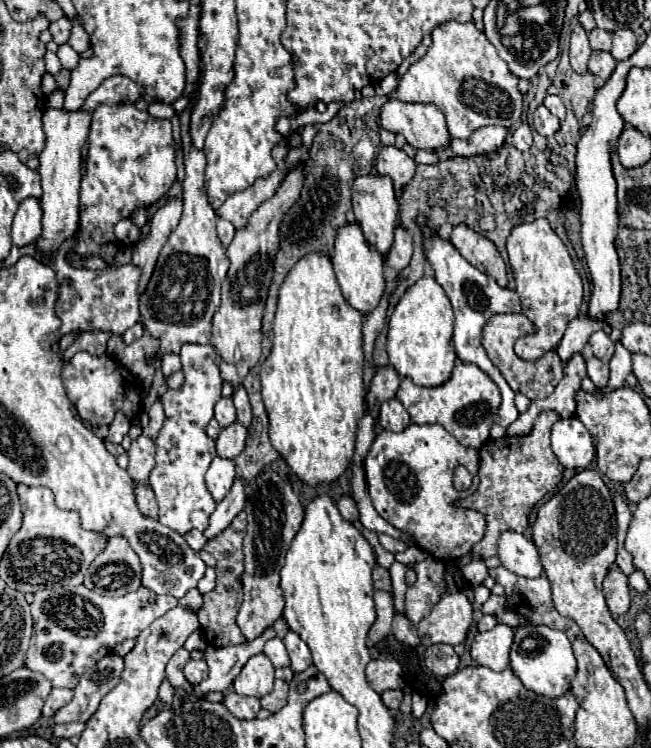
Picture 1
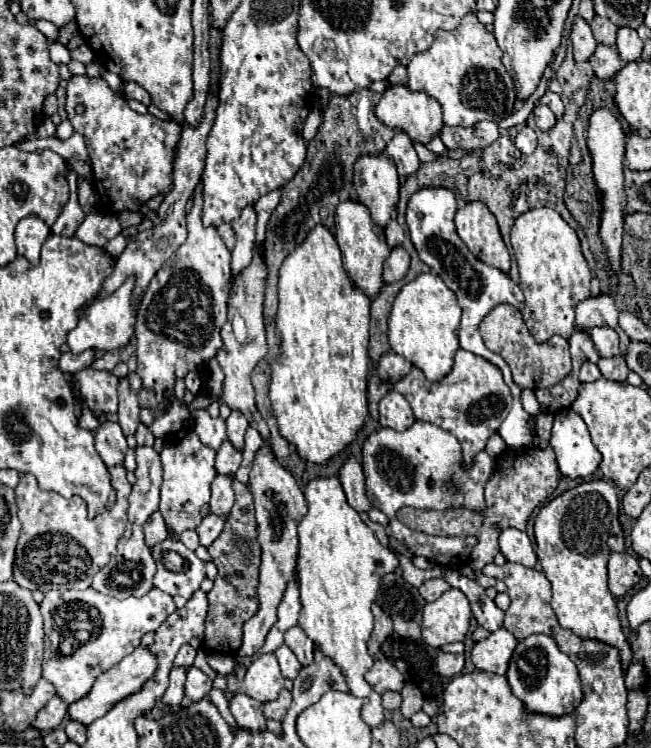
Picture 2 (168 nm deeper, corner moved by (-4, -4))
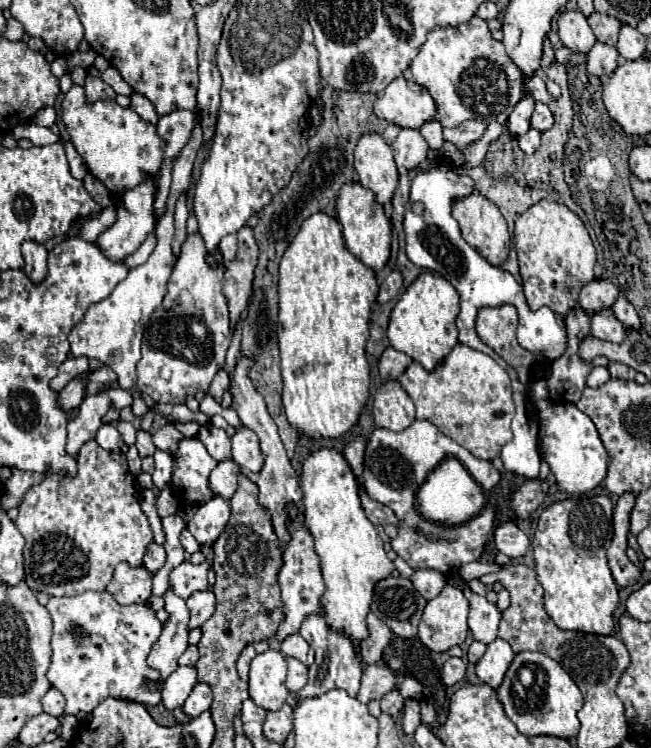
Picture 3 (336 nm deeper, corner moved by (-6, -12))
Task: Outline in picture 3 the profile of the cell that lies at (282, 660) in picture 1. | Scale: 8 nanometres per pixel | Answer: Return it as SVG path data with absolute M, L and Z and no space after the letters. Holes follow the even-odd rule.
M286 658L288 662L288 676L286 676L286 688L290 692L298 692L304 684L306 684L306 678L308 678L308 668L296 660L296 658Z

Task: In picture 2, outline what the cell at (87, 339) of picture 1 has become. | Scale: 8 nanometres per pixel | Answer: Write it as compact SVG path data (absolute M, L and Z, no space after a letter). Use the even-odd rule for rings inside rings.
M86 350L82 354L74 354L74 352L66 352L60 356L60 370L66 374L76 374L82 368L88 368L94 362L94 352Z

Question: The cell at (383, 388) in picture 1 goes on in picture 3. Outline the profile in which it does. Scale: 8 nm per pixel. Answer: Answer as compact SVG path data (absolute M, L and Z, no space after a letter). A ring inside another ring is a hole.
M386 348L386 352L380 356L378 362L378 370L382 380L398 380L398 376L412 364L412 358L394 350L394 348Z

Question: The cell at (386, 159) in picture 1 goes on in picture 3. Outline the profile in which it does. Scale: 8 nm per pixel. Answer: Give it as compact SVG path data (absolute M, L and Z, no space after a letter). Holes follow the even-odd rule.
M404 128L400 130L396 142L392 144L392 150L394 150L394 160L400 168L416 170L426 160L428 144L418 130Z

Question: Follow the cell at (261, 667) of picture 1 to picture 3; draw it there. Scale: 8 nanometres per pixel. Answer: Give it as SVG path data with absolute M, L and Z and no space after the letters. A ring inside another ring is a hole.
M278 650L258 654L250 666L248 692L256 706L264 710L280 710L286 702L288 688L284 686L286 660Z

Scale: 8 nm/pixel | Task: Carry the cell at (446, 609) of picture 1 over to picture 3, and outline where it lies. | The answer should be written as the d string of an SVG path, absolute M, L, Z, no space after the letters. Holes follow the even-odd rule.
M446 586L424 608L418 626L418 638L434 652L446 652L466 640L468 634L468 600L462 590Z

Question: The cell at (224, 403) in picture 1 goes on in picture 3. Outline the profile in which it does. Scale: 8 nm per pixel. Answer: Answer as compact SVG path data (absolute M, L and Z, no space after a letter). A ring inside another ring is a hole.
M242 426L232 436L232 458L242 470L260 472L264 460L262 460L262 452L258 448L258 436L250 428Z

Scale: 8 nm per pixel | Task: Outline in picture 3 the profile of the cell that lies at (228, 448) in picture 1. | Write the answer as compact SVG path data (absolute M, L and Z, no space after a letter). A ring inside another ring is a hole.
M222 460L210 474L210 488L214 488L216 496L232 498L236 492L238 474L240 474L240 468L234 460Z

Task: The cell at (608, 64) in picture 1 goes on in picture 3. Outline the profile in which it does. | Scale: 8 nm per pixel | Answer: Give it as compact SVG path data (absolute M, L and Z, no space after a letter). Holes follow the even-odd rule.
M596 42L594 48L586 56L588 72L592 76L596 76L596 78L606 78L618 68L618 60L620 60L620 54L618 54L618 50L614 46Z

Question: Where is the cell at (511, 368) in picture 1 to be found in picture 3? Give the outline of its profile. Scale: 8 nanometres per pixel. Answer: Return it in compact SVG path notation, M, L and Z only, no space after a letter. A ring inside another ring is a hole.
M498 306L498 308L482 308L476 318L476 332L484 344L488 344L502 360L506 360L518 374L518 380L522 384L530 384L536 378L538 368L550 368L550 360L542 352L528 352L524 350L516 340L516 326L518 326L518 314L514 306Z

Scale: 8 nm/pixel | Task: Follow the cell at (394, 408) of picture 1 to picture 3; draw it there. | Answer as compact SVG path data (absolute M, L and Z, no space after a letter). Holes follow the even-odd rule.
M386 382L374 396L374 422L380 428L402 432L414 422L414 404L398 382Z

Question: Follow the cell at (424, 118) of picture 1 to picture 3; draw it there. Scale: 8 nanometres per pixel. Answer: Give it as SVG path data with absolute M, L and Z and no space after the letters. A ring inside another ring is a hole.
M398 78L376 100L374 114L400 128L418 130L422 124L436 120L436 102L420 84Z

